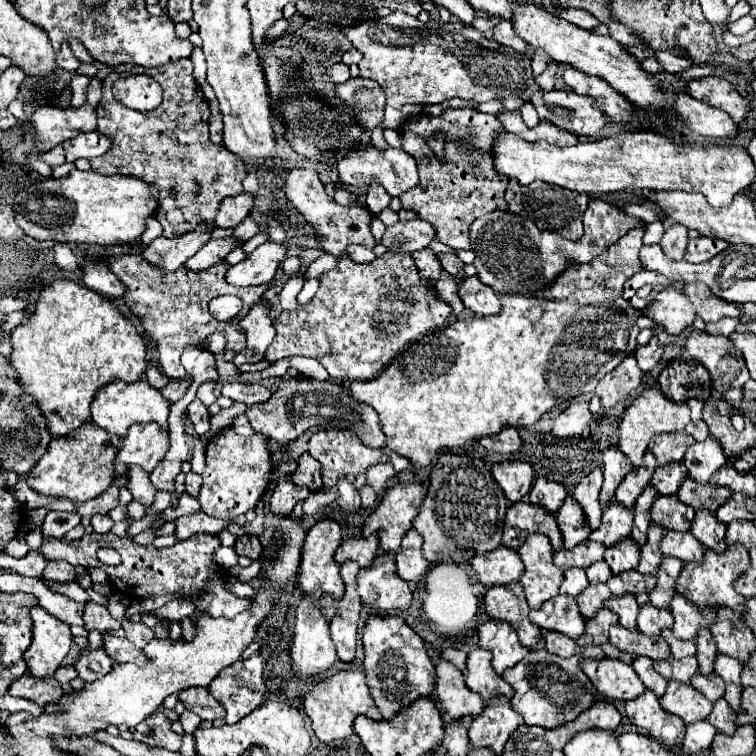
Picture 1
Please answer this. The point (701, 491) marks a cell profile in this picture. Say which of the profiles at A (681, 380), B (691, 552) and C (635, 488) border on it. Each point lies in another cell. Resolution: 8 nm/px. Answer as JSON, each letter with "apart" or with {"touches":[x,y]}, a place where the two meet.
{"A":"apart","B":"apart","C":"apart"}

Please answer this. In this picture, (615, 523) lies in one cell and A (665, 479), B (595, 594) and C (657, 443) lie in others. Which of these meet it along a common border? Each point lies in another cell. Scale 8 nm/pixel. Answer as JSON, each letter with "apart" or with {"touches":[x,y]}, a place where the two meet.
{"A":"apart","B":"apart","C":"apart"}

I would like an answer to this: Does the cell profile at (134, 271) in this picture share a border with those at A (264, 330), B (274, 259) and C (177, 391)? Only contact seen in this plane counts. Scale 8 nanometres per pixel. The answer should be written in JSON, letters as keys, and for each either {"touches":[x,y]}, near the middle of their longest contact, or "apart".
{"A":{"touches":[253,304]},"B":{"touches":[235,285]},"C":{"touches":[180,378]}}

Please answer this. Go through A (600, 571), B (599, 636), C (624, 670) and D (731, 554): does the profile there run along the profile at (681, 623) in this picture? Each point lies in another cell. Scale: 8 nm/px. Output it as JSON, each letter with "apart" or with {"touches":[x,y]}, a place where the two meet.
{"A":"apart","B":"apart","C":"apart","D":{"touches":[694,604]}}

